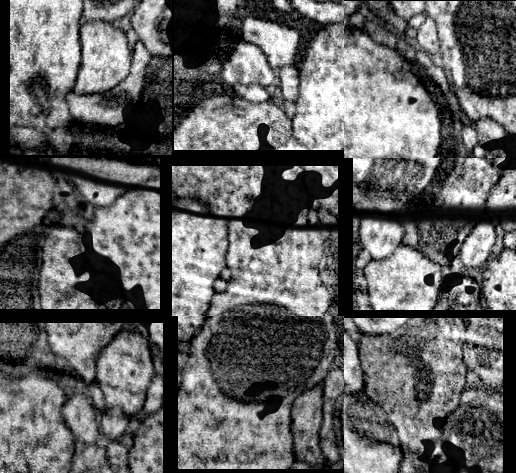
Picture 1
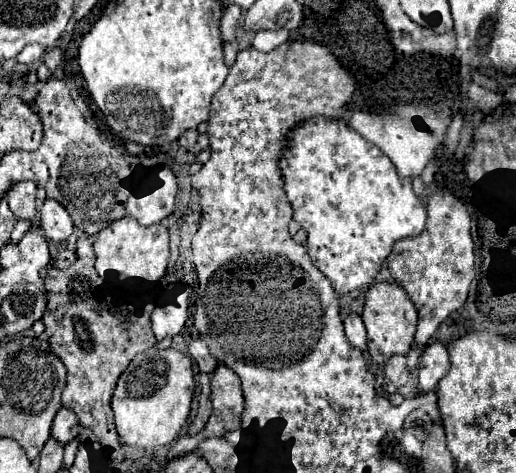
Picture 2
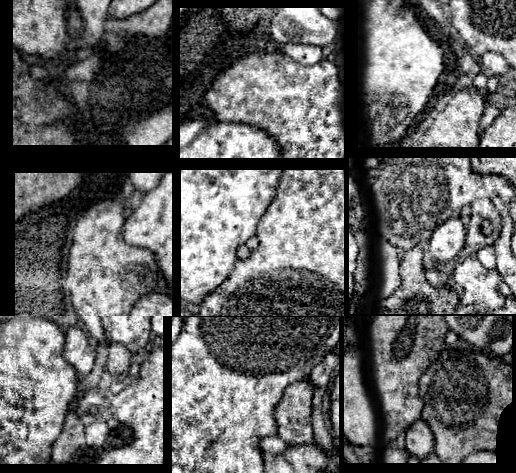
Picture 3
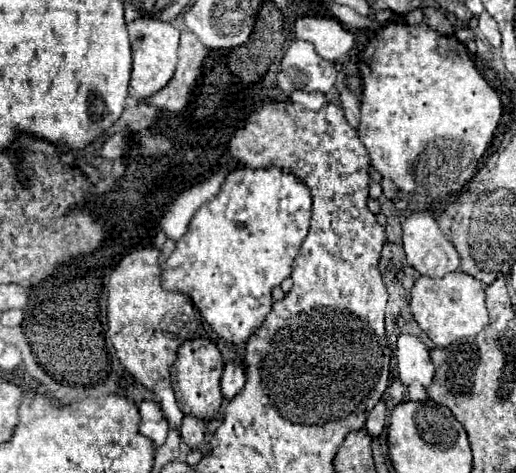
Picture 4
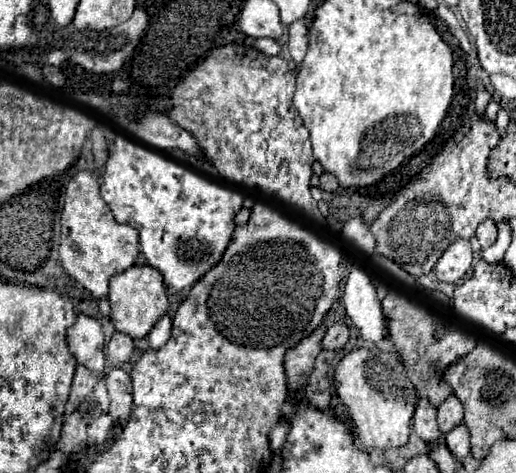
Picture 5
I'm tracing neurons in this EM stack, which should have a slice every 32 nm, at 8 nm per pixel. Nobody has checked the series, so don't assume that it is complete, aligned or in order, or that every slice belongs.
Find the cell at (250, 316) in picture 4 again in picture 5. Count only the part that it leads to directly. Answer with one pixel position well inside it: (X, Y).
(179, 187)

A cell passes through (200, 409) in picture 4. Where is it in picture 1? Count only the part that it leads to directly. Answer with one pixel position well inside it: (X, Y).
(124, 372)

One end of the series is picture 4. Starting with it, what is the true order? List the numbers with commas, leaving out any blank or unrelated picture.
4, 3, 2, 1, 5

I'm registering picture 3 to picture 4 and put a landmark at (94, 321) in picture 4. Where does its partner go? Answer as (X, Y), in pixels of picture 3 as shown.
(52, 267)

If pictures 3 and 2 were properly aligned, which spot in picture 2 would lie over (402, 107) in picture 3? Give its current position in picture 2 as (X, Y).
(113, 100)

